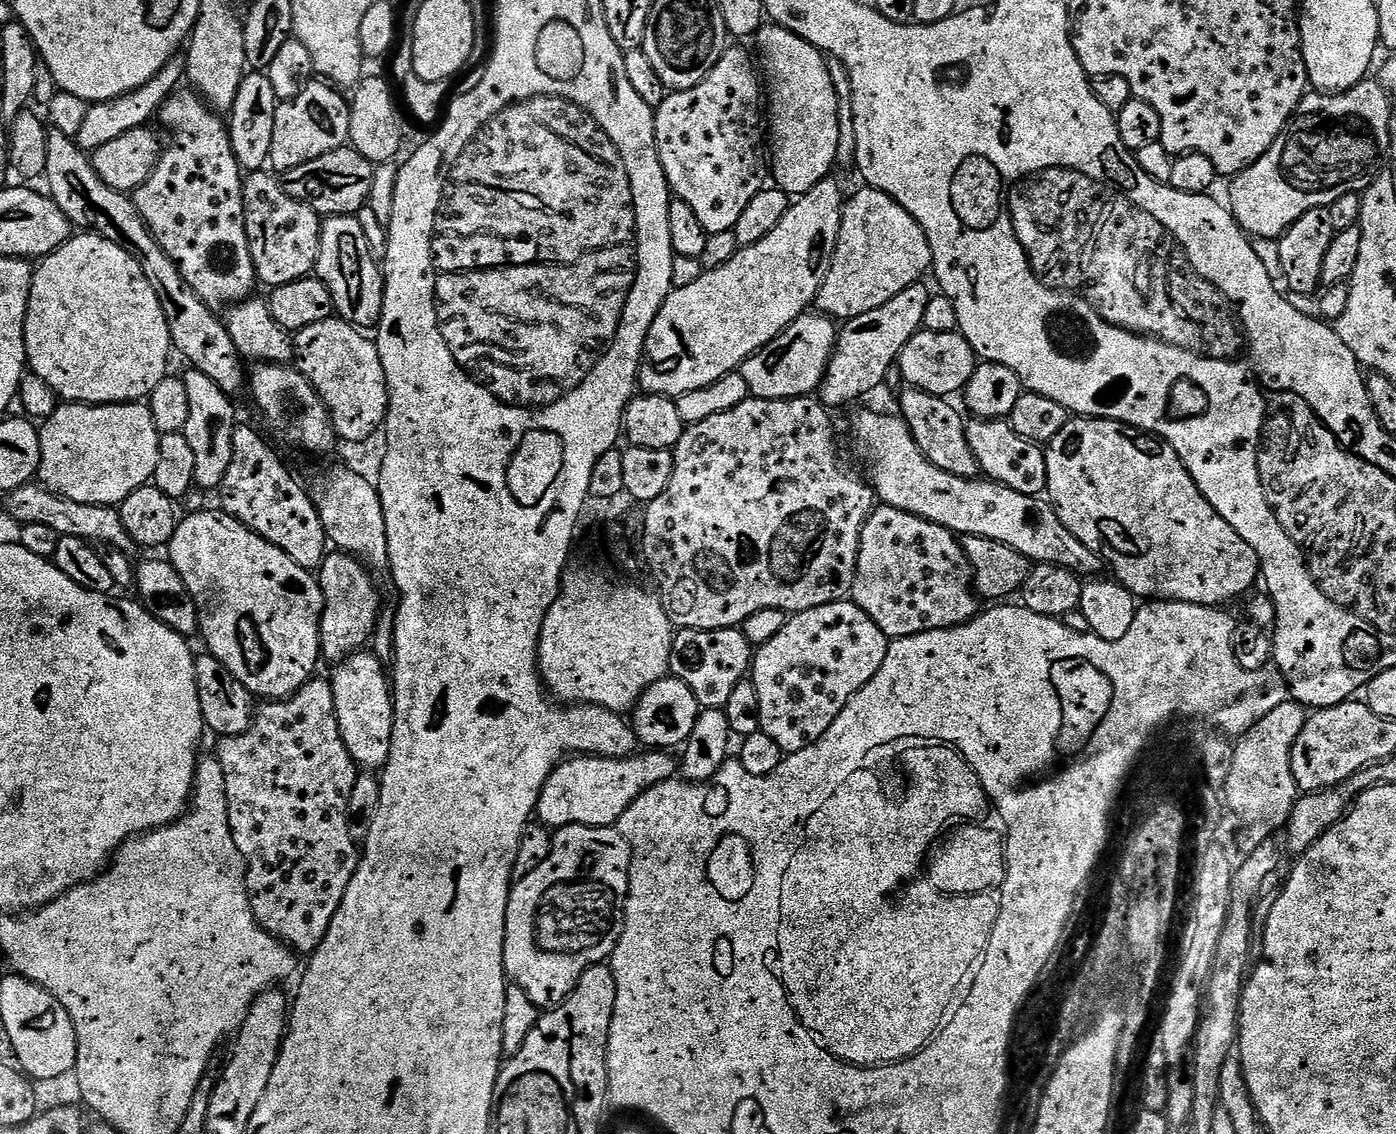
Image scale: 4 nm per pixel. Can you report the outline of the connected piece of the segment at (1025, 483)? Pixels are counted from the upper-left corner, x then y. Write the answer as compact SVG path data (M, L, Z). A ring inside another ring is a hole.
M972 418L965 423L966 442L978 462L981 473L993 484L1001 484L1018 494L1043 497L1048 491L1045 449L1022 438L1007 419L981 420Z

